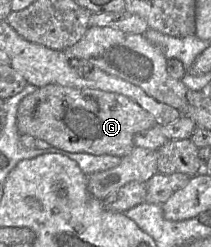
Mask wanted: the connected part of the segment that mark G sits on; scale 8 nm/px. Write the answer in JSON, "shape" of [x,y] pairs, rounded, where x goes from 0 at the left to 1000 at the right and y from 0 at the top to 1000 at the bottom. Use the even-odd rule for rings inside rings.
{"shape":[[[232,340],[123,389],[81,445],[90,543],[209,567],[341,619],[536,628],[569,640],[640,595],[635,547],[735,506],[730,474],[588,385],[464,360]]]}

